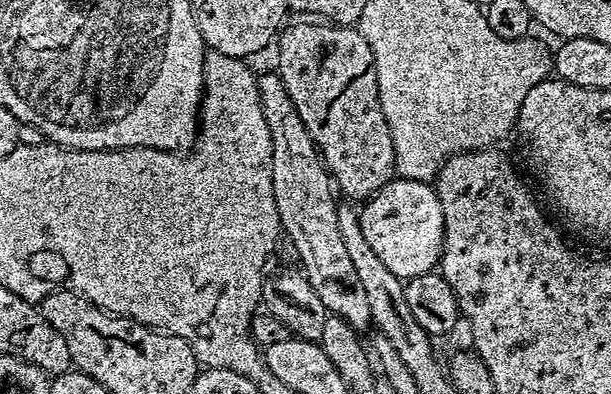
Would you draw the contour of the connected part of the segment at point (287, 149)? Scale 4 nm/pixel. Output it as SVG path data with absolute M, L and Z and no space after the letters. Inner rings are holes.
M276 73L258 74L257 88L261 98L263 117L267 117L267 129L271 132L271 145L273 146L271 185L275 197L275 209L281 218L284 238L286 240L289 238L293 242L293 247L297 250L298 257L301 258L300 270L307 277L311 289L319 293L319 301L323 301L326 312L347 321L347 325L351 325L359 333L365 333L365 330L370 330L373 322L371 308L367 305L367 292L363 289L358 275L355 274L355 264L351 262L351 256L347 254L347 249L343 246L343 236L339 234L339 217L337 216L339 199L335 194L334 180L329 170L325 168L325 160L317 150L311 133L307 133L307 125L303 125L303 117L299 117L295 109L295 101L291 101L281 76Z

